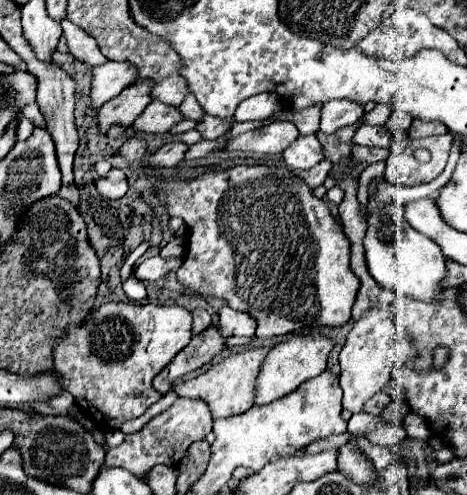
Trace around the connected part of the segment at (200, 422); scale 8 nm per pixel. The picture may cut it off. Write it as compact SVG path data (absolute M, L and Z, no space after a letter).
M176 399L176 403L170 409L148 421L140 431L126 435L122 445L106 449L104 467L122 467L128 469L132 475L136 475L138 479L146 479L148 471L154 465L176 467L184 457L184 453L188 451L188 447L194 441L206 439L210 431L212 431L212 415L208 407L204 407L204 403L200 403L198 399Z

